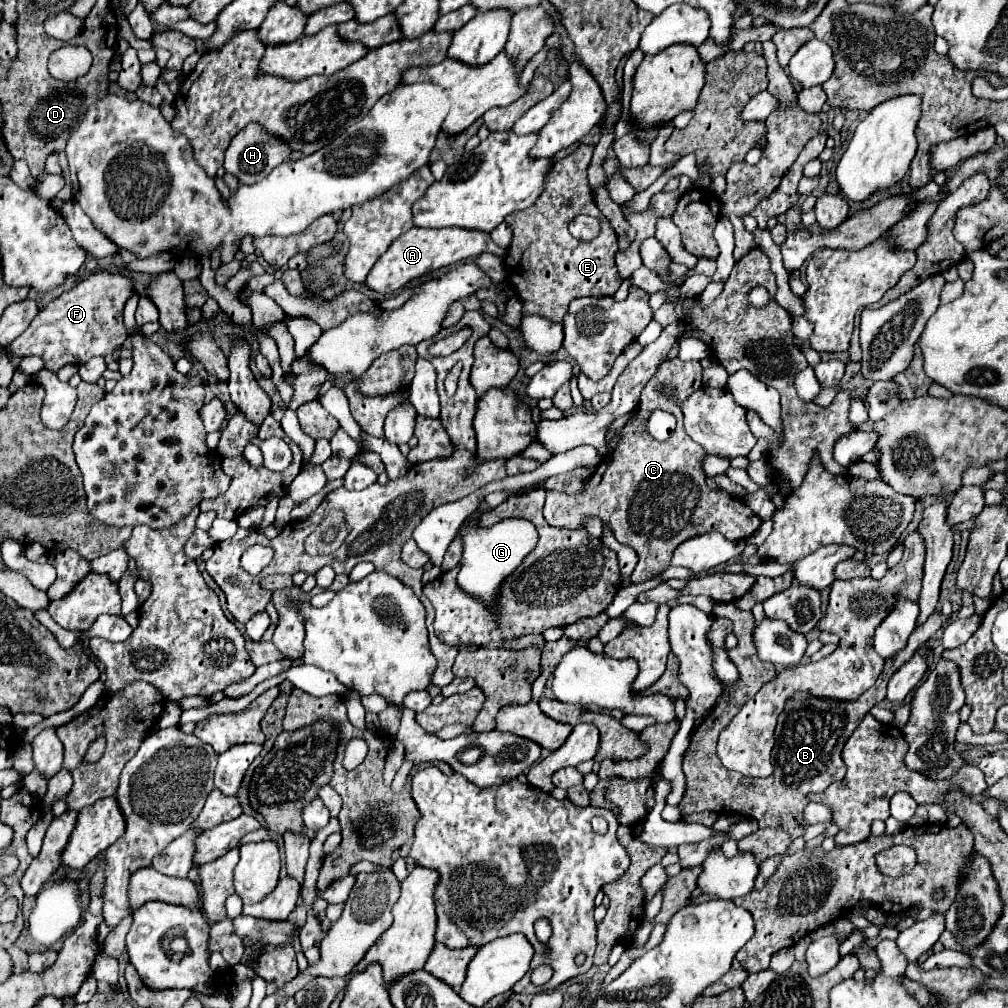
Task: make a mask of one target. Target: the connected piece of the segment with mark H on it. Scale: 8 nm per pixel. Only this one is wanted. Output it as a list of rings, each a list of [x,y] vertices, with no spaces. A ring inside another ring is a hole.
[[[248,124],[244,130],[240,130],[228,150],[226,150],[226,160],[224,160],[224,170],[234,174],[242,184],[256,184],[260,182],[264,176],[268,176],[268,172],[272,172],[278,164],[282,164],[284,160],[288,160],[292,154],[290,146],[284,144],[284,140],[280,136],[272,136],[264,126],[260,124]]]

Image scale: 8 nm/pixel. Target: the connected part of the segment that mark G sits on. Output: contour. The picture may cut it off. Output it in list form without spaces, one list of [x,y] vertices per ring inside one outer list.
[[[476,510],[476,514],[472,514],[472,518],[460,528],[462,558],[460,558],[460,572],[458,572],[456,582],[466,594],[480,600],[488,608],[488,606],[496,606],[504,580],[536,548],[538,530],[530,520],[524,520],[524,518],[506,518],[492,526],[482,528],[478,514],[480,512]]]

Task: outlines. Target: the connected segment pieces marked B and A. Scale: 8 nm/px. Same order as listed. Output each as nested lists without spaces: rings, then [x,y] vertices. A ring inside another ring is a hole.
[[[716,602],[712,616],[728,618],[734,624],[738,646],[730,650],[730,660],[740,670],[740,686],[736,688],[724,686],[724,696],[720,696],[720,700],[716,702],[716,708],[712,708],[710,716],[706,716],[706,720],[702,720],[702,724],[692,734],[692,740],[682,760],[682,770],[686,774],[688,788],[680,802],[680,808],[684,810],[684,814],[712,810],[712,812],[736,812],[740,816],[756,818],[760,822],[758,832],[754,834],[754,838],[744,838],[738,844],[738,848],[744,852],[752,852],[756,860],[762,862],[768,856],[784,852],[794,838],[804,834],[806,820],[802,818],[802,810],[808,804],[806,794],[824,792],[832,782],[838,782],[846,776],[846,764],[842,760],[842,748],[846,740],[852,736],[854,728],[870,712],[870,708],[886,698],[886,684],[890,676],[896,672],[896,668],[906,664],[912,658],[912,654],[948,622],[948,618],[942,614],[932,614],[920,628],[916,628],[908,638],[904,652],[898,652],[892,660],[884,664],[884,670],[878,676],[876,684],[870,690],[866,690],[860,698],[850,702],[826,700],[810,692],[796,692],[792,698],[788,698],[784,710],[778,716],[776,744],[772,750],[772,764],[774,764],[772,776],[740,778],[738,772],[726,770],[726,766],[720,764],[720,758],[716,756],[716,740],[720,732],[726,728],[726,724],[740,712],[740,708],[762,688],[762,684],[776,678],[776,670],[772,664],[756,660],[756,650],[752,648],[752,640],[750,640],[752,628],[754,628],[752,612],[736,608],[734,602],[728,602],[728,604]]]
[[[412,228],[406,234],[402,234],[398,240],[392,242],[392,246],[386,250],[386,254],[382,254],[378,258],[378,262],[374,264],[374,268],[370,270],[368,278],[366,278],[366,286],[390,296],[394,292],[398,292],[400,288],[404,288],[410,280],[422,278],[426,274],[432,274],[440,268],[452,266],[456,262],[468,260],[468,258],[476,258],[482,252],[492,252],[496,256],[504,256],[504,248],[496,246],[490,238],[488,232],[482,230],[468,230],[468,228],[440,228],[440,230],[432,230],[432,228]]]

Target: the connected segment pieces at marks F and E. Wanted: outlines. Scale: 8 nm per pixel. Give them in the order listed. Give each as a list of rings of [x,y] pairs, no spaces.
[[[92,272],[76,288],[46,304],[30,326],[8,346],[14,356],[40,356],[44,368],[58,372],[66,364],[80,366],[94,356],[112,356],[126,340],[122,310],[126,300],[136,292],[134,278],[124,274]]]
[[[582,144],[570,156],[556,162],[540,200],[532,208],[506,218],[514,232],[506,250],[506,284],[514,286],[522,300],[522,316],[544,316],[552,322],[562,322],[574,298],[610,296],[622,284],[614,266],[618,236],[608,220],[602,218],[602,232],[592,242],[580,242],[568,232],[572,218],[586,214],[586,206],[594,202],[586,178],[592,152],[594,144]]]

